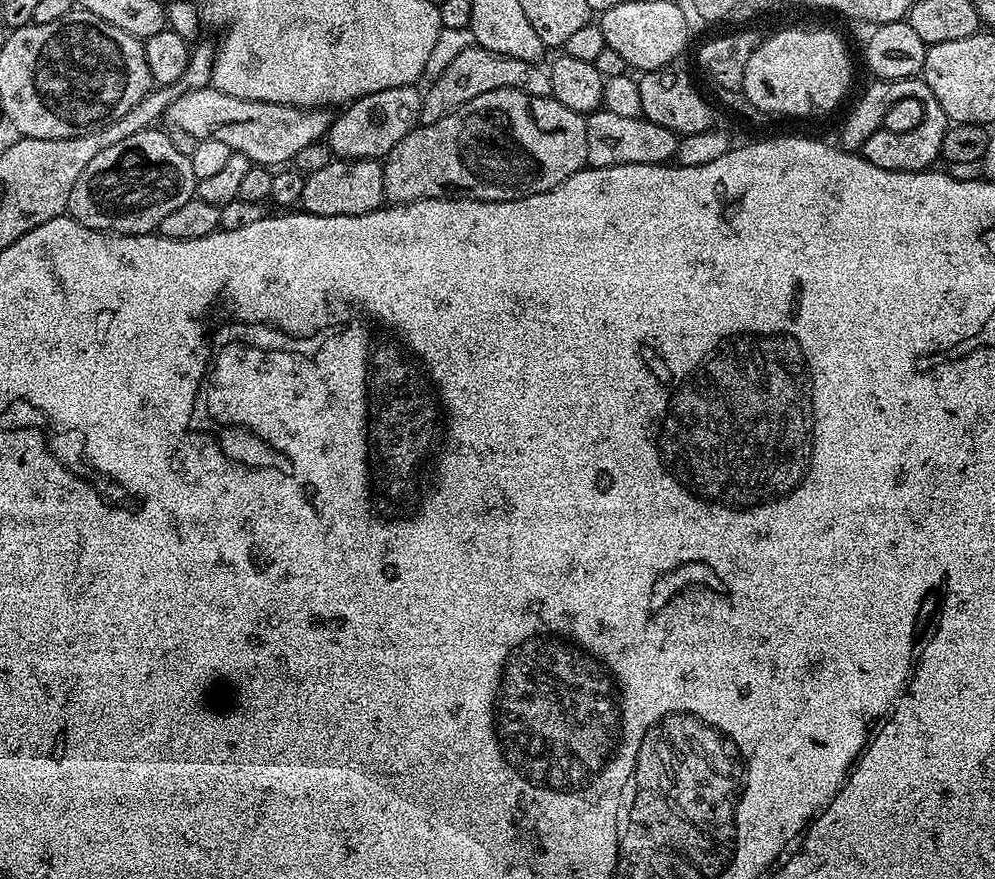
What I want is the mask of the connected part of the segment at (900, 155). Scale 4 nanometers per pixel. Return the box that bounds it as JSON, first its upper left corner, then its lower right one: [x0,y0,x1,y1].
[859,78,950,172]

